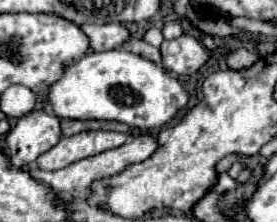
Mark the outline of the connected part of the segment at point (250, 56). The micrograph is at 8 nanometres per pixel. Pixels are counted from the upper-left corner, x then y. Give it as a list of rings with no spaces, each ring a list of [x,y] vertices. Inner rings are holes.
[[[240,48],[240,50],[228,54],[228,66],[230,66],[230,68],[250,68],[258,58],[260,58],[258,52]]]

